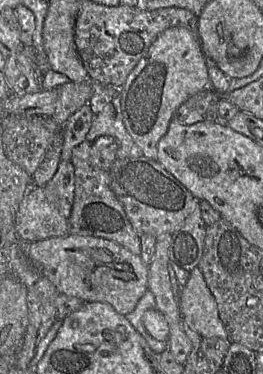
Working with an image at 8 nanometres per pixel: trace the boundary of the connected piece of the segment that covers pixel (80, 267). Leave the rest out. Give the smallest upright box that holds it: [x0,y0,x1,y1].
[25,234,148,315]

